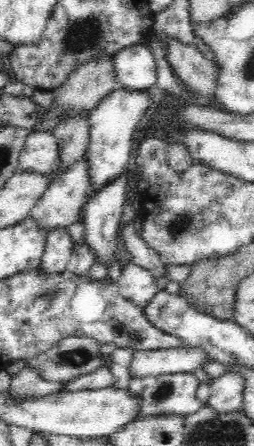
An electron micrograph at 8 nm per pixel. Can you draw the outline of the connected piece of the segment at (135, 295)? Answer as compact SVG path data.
M130 262L123 266L117 277L120 294L140 309L145 309L149 302L159 293L153 275Z

